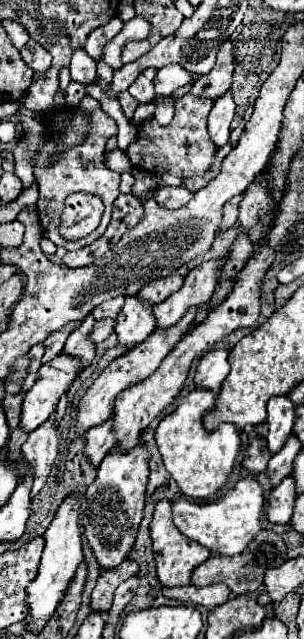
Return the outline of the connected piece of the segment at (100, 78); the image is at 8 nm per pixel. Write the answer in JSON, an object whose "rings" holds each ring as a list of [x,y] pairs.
{"rings":[[[97,63],[97,79],[95,79],[95,83],[97,83],[101,89],[105,89],[105,83],[109,83],[111,77],[113,77],[113,69],[109,69],[105,63],[103,63],[103,65]]]}

